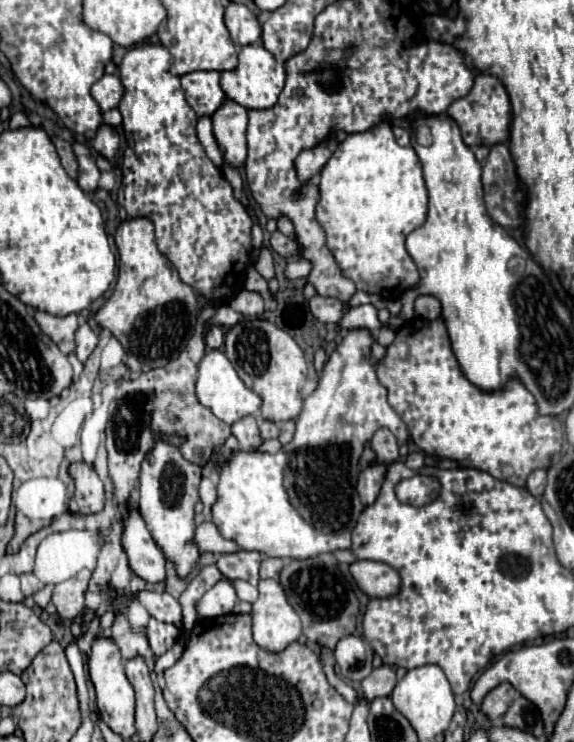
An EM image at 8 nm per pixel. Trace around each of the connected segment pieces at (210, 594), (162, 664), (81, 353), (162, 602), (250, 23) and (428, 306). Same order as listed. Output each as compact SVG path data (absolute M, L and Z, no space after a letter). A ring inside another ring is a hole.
M221 578L211 590L203 594L203 598L197 602L197 616L199 618L217 618L233 612L233 606L237 602L237 592L231 580Z
M175 642L173 648L169 648L163 656L159 656L159 658L155 660L155 674L161 674L161 672L165 672L167 668L171 668L181 654L183 654L183 644L181 644L181 642Z
M81 324L79 330L77 330L77 350L75 350L79 362L83 362L83 364L87 362L87 358L89 358L91 352L95 350L97 342L99 342L97 334L95 334L87 324Z
M141 592L139 600L155 620L173 624L179 630L183 630L183 620L181 620L183 614L181 614L181 604L177 598L173 598L167 592Z
M231 2L225 10L225 24L231 34L231 40L239 46L253 44L261 38L261 24L245 4Z
M419 296L415 300L415 316L425 318L425 320L437 320L441 316L439 300L433 296Z

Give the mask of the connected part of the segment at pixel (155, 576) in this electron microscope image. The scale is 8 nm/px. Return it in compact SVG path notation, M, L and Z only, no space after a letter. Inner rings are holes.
M129 510L123 524L123 548L129 558L131 572L145 582L159 584L165 580L165 556L153 542L141 514Z

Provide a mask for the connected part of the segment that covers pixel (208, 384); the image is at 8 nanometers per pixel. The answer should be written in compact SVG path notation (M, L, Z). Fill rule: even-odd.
M209 348L205 352L205 356L201 358L201 362L197 364L197 382L195 382L195 394L197 400L209 408L219 420L223 420L225 424L233 424L237 420L241 420L243 416L251 416L257 414L259 406L261 406L261 398L257 398L257 394L253 394L253 390L249 390L241 378L237 376L233 364L227 360L227 356L221 350L213 350Z

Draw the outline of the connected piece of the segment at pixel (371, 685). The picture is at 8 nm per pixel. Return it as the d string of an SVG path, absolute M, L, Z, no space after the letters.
M381 666L375 668L369 678L361 682L361 694L367 702L373 702L379 696L391 696L395 688L395 670L391 666Z

